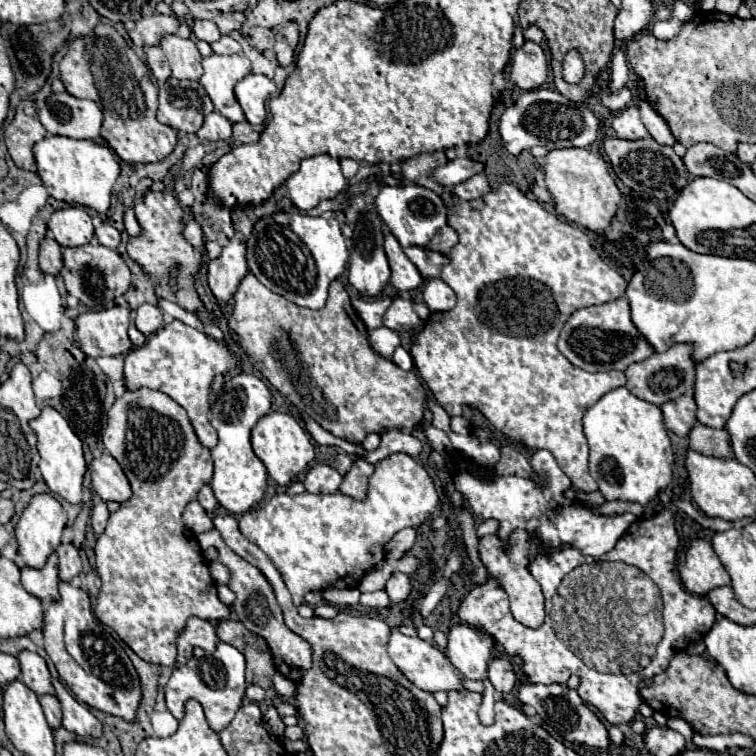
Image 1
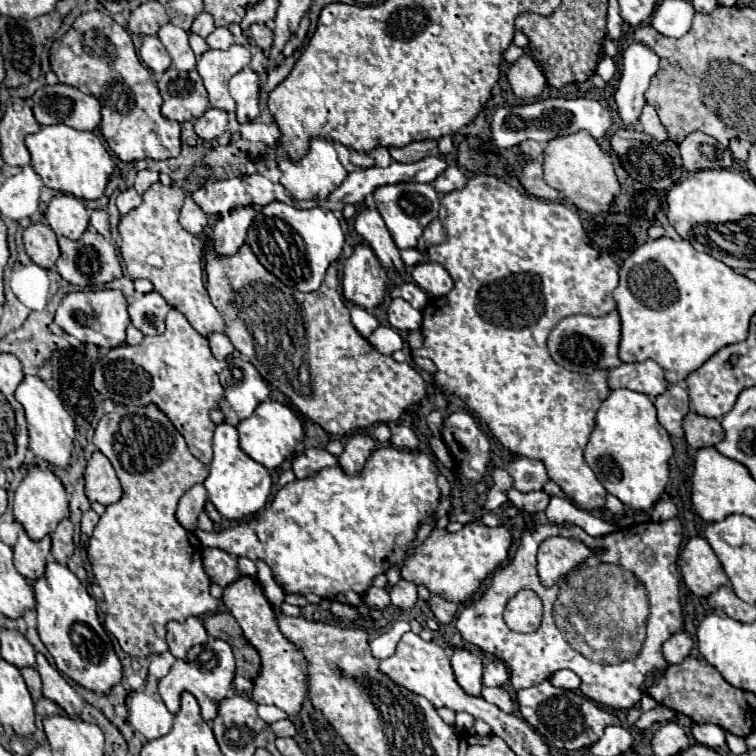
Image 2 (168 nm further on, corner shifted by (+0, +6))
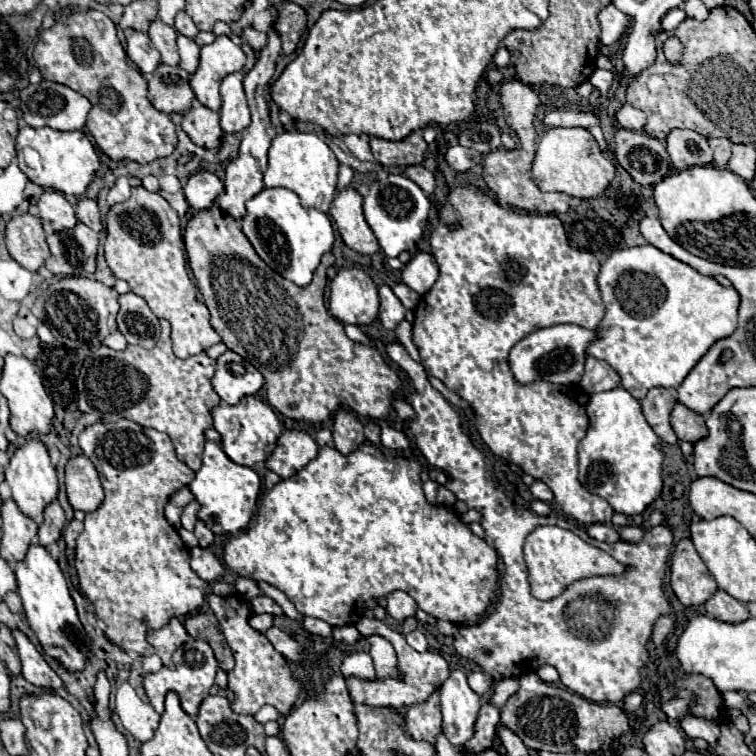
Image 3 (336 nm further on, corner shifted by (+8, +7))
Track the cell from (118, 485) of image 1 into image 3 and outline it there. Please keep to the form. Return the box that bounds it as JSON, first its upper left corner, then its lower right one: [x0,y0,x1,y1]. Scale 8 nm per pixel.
[64,454,104,512]

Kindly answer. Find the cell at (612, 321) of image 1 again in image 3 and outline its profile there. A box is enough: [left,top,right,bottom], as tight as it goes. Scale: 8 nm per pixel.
[510,324,596,386]

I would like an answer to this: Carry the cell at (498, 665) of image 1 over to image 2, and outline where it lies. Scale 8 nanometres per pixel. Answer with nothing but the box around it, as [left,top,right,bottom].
[482,659,508,687]

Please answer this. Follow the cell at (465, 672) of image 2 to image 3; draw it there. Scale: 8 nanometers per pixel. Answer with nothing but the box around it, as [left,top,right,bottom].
[440,670,482,746]

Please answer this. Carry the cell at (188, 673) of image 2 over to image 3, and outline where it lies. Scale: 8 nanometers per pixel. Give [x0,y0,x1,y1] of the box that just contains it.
[144,638,218,716]

